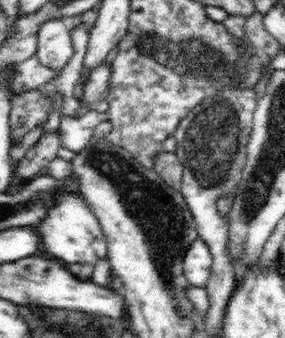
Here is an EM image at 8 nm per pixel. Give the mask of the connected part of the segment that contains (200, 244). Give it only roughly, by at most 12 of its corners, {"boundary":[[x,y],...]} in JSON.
{"boundary":[[198,237],[183,261],[189,285],[205,287],[213,256]]}

